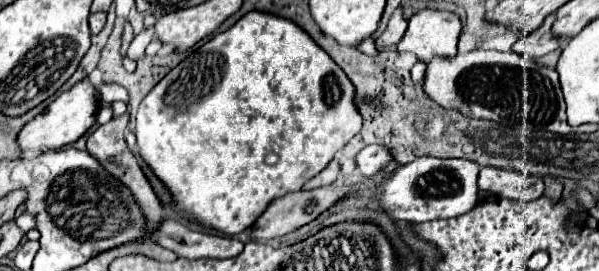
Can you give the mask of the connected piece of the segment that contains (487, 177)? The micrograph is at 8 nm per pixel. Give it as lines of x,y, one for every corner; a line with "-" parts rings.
486,166
480,170
478,188
482,192
496,192
502,198
528,202
542,196
544,182
534,176
526,178
526,176
518,176
518,172
508,172
508,170

